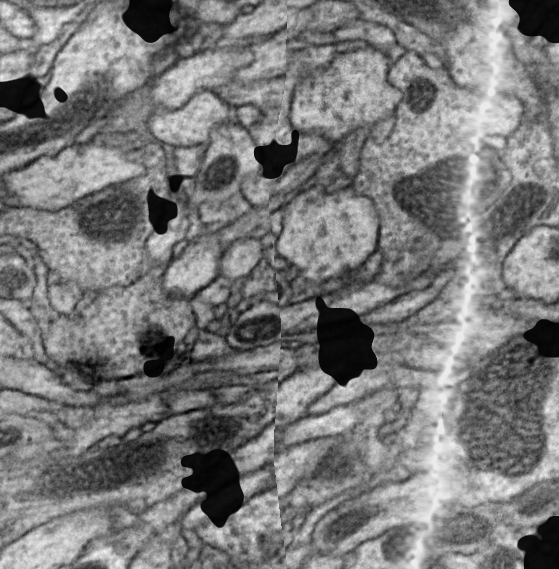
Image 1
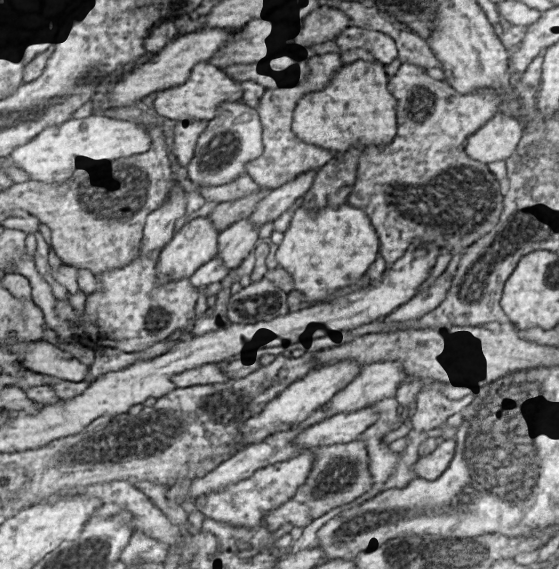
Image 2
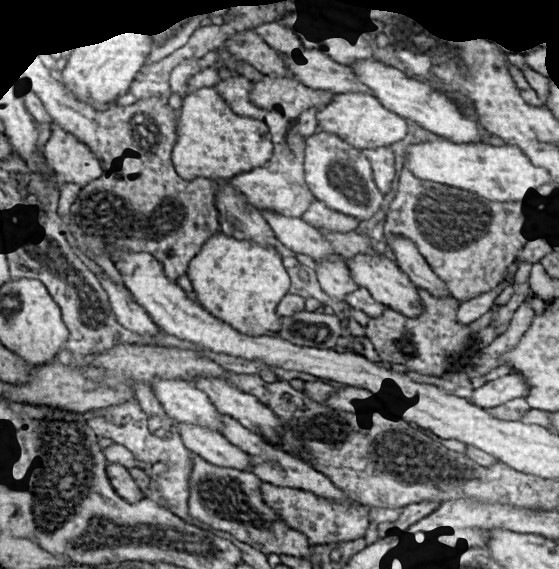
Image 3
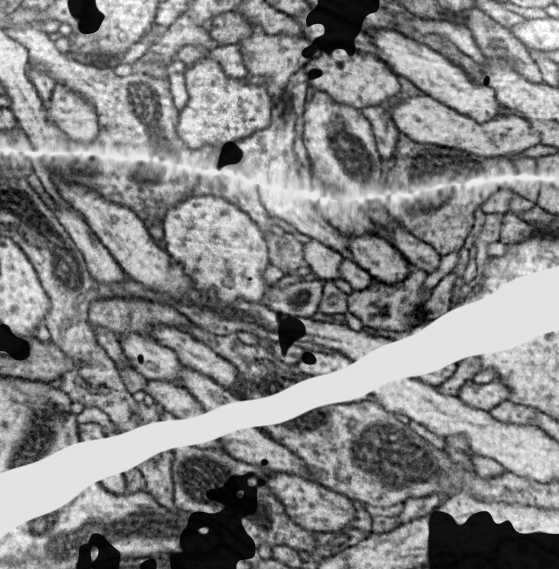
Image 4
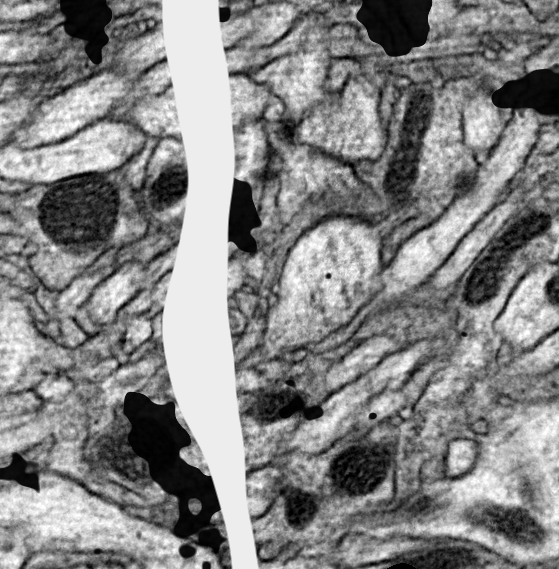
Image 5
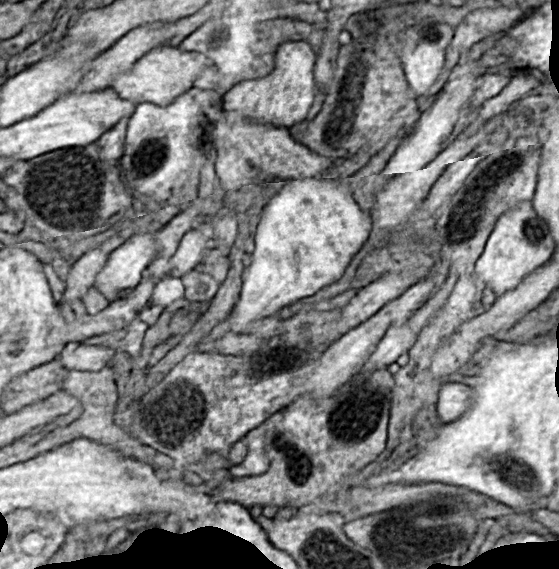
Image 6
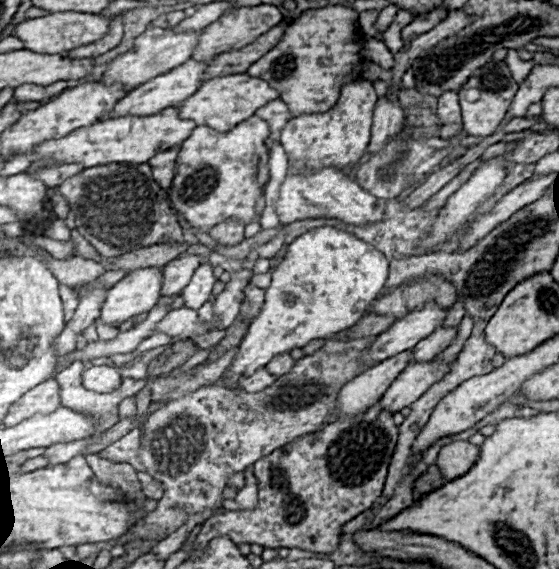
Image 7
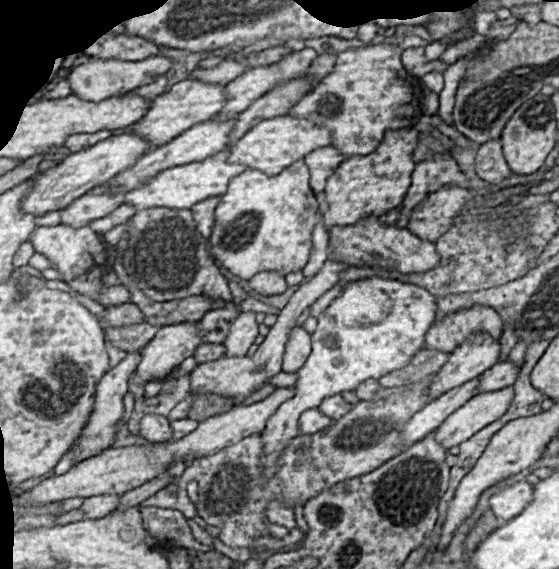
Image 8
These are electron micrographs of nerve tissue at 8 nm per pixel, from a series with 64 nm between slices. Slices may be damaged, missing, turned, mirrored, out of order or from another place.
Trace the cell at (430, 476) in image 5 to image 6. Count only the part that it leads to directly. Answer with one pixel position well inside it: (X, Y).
(427, 420)

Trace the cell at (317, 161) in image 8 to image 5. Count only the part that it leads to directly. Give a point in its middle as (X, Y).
(273, 113)

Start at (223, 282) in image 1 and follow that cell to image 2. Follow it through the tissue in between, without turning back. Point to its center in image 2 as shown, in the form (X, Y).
(212, 272)

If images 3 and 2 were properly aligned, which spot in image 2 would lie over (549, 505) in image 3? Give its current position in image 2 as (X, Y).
(16, 481)

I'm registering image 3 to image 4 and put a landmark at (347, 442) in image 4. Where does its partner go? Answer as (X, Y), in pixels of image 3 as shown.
(357, 450)

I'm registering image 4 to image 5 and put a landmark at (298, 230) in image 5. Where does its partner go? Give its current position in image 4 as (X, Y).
(253, 214)

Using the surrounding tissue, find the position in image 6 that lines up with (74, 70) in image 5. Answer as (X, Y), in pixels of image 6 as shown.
(37, 46)

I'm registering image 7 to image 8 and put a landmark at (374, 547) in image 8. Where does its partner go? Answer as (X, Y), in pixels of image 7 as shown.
(324, 505)

